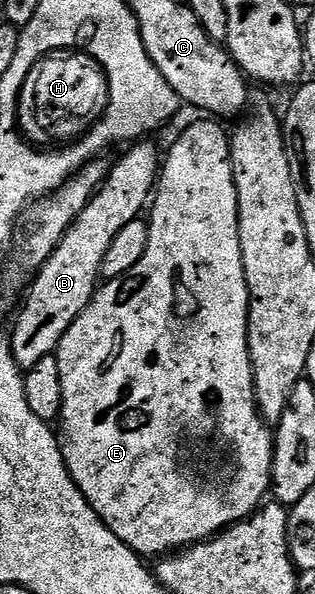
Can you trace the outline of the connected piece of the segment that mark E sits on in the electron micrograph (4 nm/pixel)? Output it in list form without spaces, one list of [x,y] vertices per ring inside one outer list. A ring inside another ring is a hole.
[[[208,121],[212,122],[196,122],[193,126],[186,127],[181,132],[180,139],[169,150],[166,150],[158,185],[150,202],[152,218],[150,217],[148,222],[148,247],[142,260],[138,260],[138,264],[129,274],[124,274],[120,278],[107,279],[97,289],[90,304],[81,312],[78,320],[70,324],[66,336],[62,336],[60,346],[54,355],[58,360],[58,372],[62,372],[62,412],[60,413],[62,423],[64,422],[62,445],[70,476],[78,489],[84,493],[86,500],[94,508],[94,512],[108,525],[110,532],[114,532],[114,536],[118,536],[122,544],[126,544],[135,554],[141,556],[147,555],[146,553],[166,556],[171,552],[179,552],[198,542],[205,542],[208,538],[216,537],[227,527],[228,519],[233,523],[251,518],[256,513],[257,507],[269,497],[272,489],[274,434],[269,423],[264,421],[256,403],[256,385],[252,375],[252,357],[248,347],[248,281],[242,260],[240,225],[238,224],[238,192],[232,171],[230,134],[227,129],[224,131],[220,127],[223,125],[219,121]],[[176,442],[178,442],[178,452],[182,452],[182,474],[180,474],[180,466],[176,466]],[[184,474],[210,474],[210,476],[196,476],[196,484],[194,484],[196,490],[192,490],[192,482],[188,482]],[[162,486],[168,486],[166,497],[160,497]],[[252,486],[254,488],[250,496],[251,504],[234,502],[241,498],[244,488]]]

